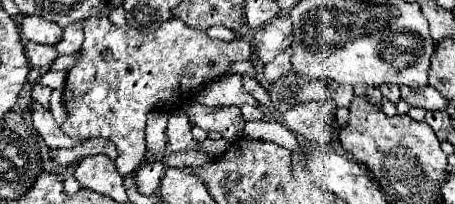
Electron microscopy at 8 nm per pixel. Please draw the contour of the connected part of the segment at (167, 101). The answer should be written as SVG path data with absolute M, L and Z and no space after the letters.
M88 17L82 21L84 25L84 43L78 51L76 63L70 67L64 85L64 107L66 107L66 121L62 123L62 131L72 137L104 137L116 143L118 159L116 167L120 175L132 173L146 151L146 115L152 109L180 109L188 99L192 99L194 89L198 85L218 79L226 73L228 65L240 59L250 59L250 43L242 37L236 37L232 43L210 39L204 31L188 29L180 19L170 19L154 33L140 33L128 25L114 25L108 17Z

